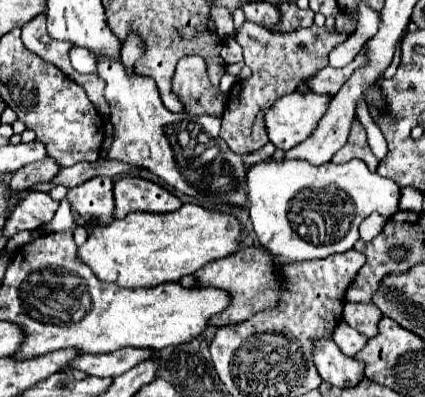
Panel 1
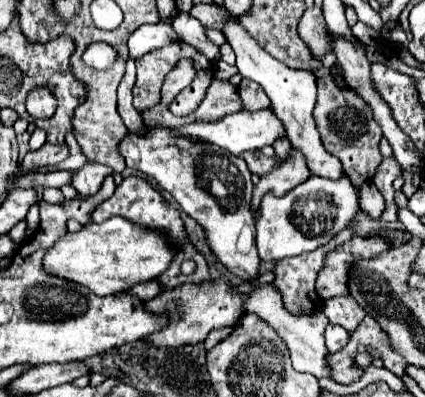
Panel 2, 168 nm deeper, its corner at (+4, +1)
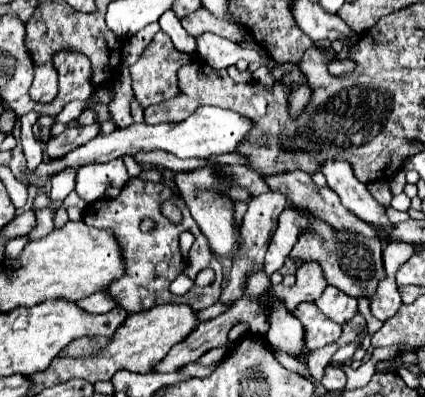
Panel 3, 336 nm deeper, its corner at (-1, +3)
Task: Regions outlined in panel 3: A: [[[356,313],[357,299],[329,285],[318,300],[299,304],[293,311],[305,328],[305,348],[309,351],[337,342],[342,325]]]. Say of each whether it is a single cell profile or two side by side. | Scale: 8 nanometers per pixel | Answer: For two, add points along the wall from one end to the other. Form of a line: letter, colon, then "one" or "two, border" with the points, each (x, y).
A: two, border (313, 302), (325, 315), (341, 325)

